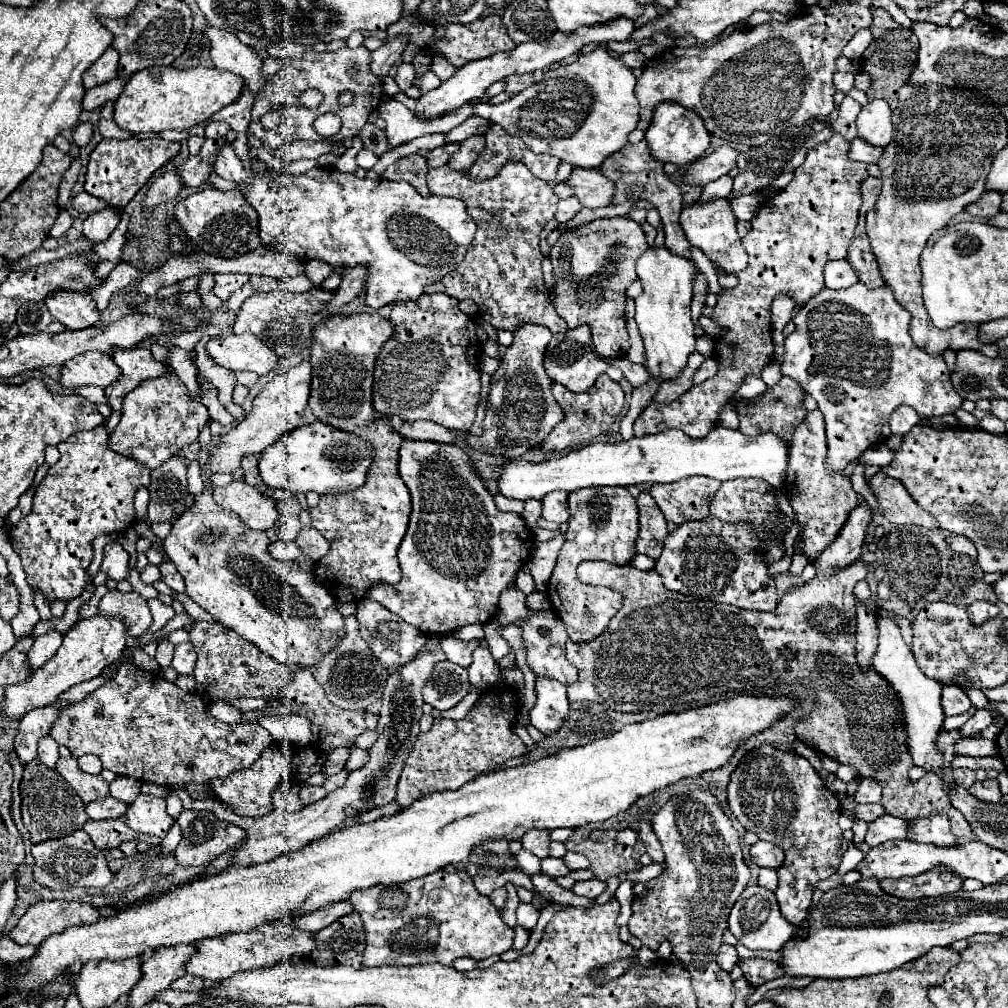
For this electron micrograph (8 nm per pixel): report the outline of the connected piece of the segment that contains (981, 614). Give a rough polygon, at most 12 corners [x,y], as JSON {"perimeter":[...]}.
{"perimeter":[[984,601],[968,607],[972,625],[998,617],[998,607]]}

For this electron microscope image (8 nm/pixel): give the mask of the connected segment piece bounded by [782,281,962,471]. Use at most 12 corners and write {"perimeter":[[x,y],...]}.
{"perimeter":[[888,285],[822,289],[782,373],[826,419],[828,469],[910,405],[960,409]]}

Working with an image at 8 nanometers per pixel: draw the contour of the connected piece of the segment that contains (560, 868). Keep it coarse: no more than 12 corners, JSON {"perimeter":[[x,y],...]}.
{"perimeter":[[542,859],[542,873],[548,877],[568,875],[562,859]]}

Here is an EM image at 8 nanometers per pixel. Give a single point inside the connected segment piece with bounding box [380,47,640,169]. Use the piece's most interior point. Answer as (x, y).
(583, 112)

